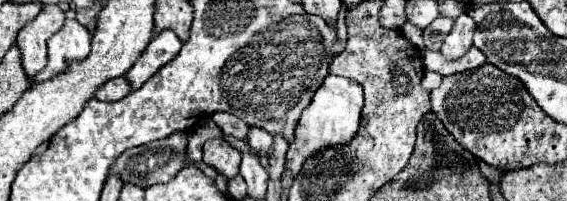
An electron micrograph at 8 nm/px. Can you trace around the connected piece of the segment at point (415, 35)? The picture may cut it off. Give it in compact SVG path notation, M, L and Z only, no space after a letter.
M405 23L403 35L405 35L417 49L423 49L423 31L421 31L419 27L411 27L411 23Z

